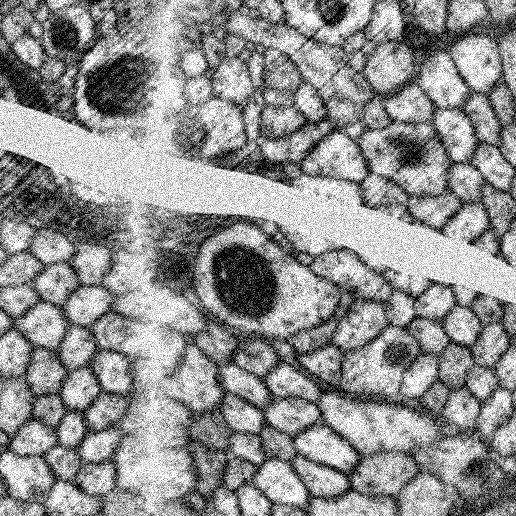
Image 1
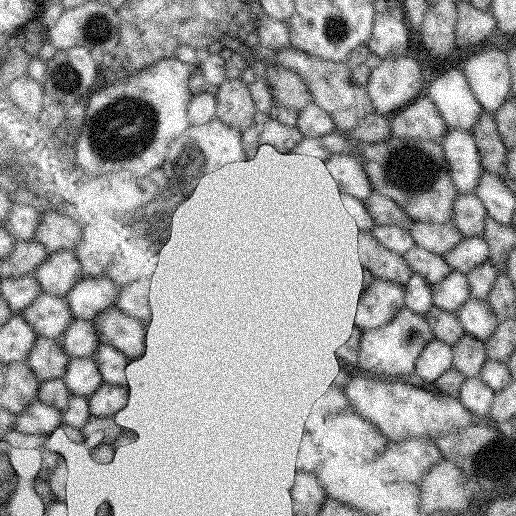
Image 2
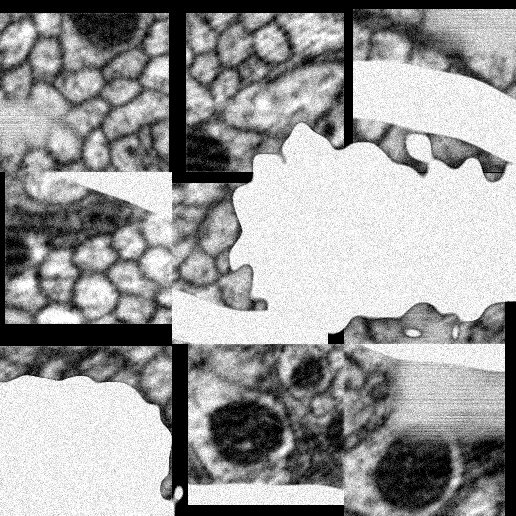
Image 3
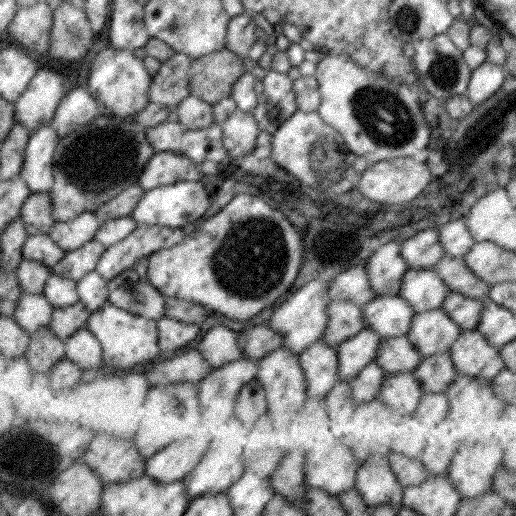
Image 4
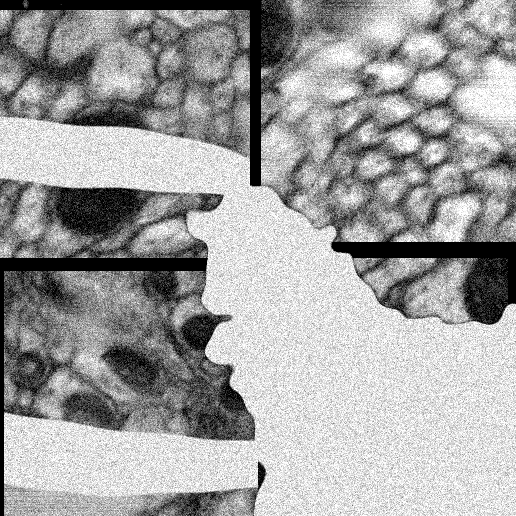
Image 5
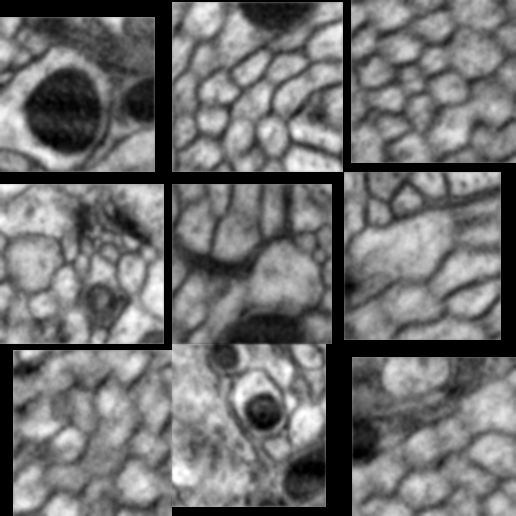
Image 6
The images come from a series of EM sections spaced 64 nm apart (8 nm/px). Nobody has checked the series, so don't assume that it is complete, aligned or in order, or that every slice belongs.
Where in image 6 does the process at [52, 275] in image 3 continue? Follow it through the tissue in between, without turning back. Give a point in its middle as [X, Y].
[387, 470]

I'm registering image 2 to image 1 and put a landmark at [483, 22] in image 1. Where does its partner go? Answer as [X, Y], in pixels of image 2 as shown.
[488, 30]

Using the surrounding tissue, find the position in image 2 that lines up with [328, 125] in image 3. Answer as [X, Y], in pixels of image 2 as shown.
[371, 435]

